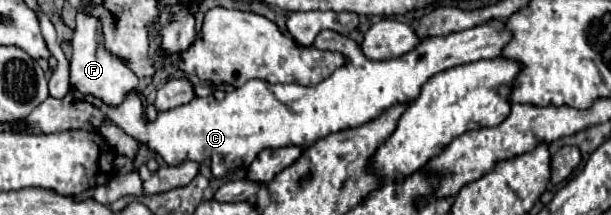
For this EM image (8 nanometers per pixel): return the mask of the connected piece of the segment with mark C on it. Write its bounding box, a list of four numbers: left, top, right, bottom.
[20,20,510,177]

